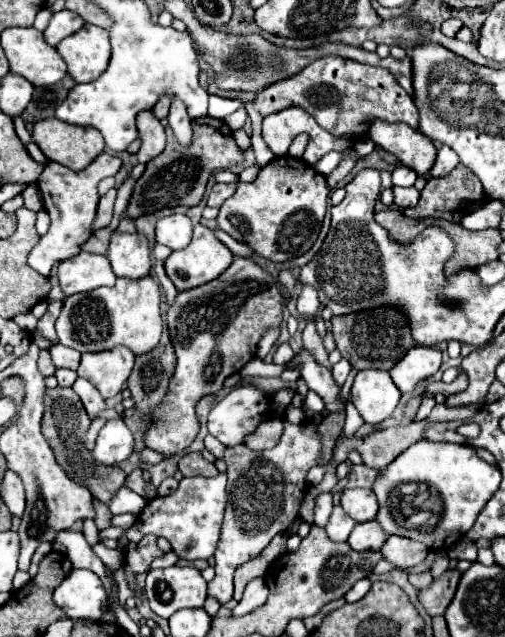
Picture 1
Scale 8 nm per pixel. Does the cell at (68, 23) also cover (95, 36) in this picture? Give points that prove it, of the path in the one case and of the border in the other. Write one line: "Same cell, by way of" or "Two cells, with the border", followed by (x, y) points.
Two cells, with the border (56, 47), (63, 39), (77, 33), (86, 23)

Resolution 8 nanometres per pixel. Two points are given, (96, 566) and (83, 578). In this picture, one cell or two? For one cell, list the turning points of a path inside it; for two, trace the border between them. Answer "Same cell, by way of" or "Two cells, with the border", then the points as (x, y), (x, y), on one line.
Two cells, with the border (74, 568), (90, 569), (93, 573), (96, 573), (104, 583), (104, 588), (110, 602)

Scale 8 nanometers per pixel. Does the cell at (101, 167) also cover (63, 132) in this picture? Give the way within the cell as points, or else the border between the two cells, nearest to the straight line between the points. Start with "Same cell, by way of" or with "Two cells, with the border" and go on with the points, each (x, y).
Two cells, with the border (48, 160), (66, 165), (69, 169), (80, 171), (88, 167), (101, 153), (107, 151)

